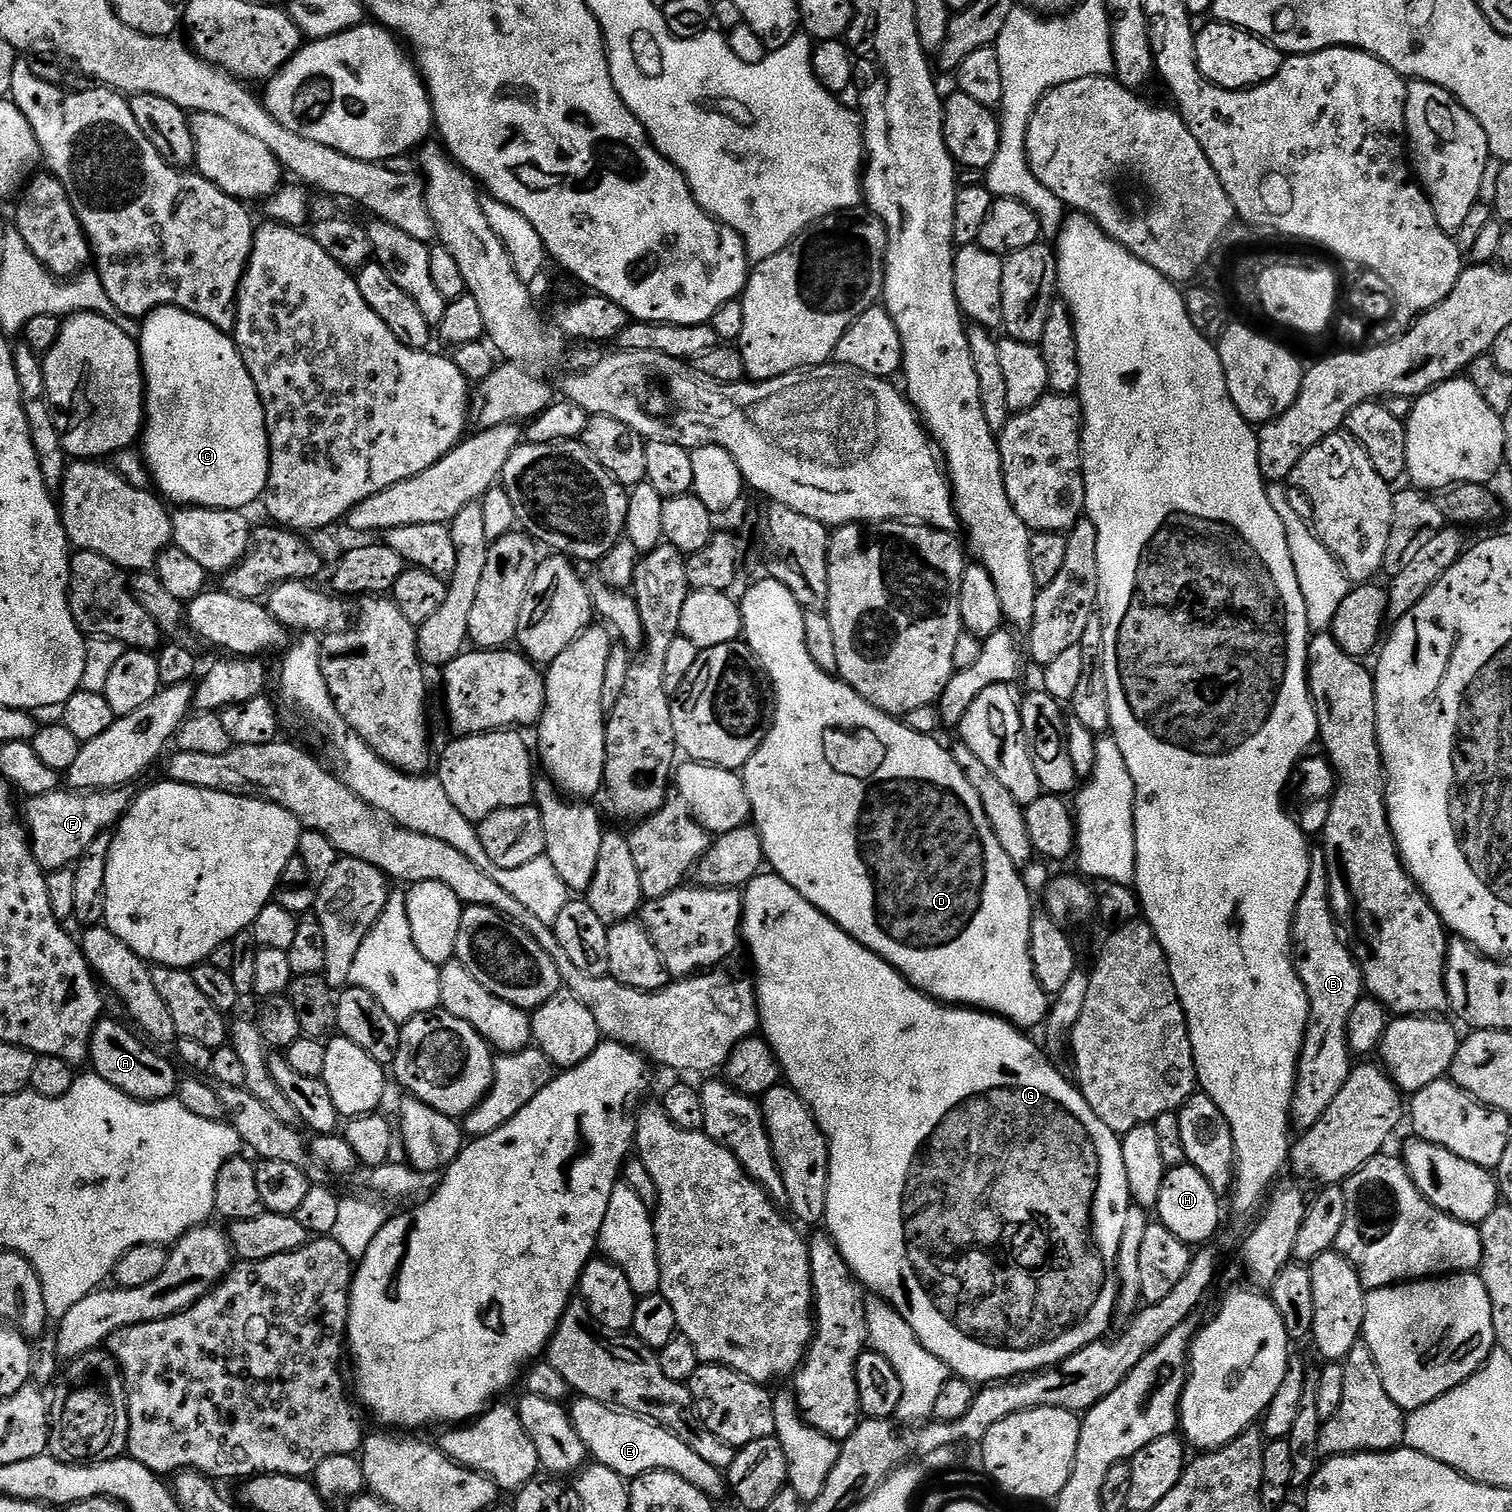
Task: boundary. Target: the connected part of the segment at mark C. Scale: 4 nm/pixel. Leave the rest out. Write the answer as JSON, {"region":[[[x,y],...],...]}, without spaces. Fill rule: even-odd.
{"region":[[[167,304],[155,308],[149,316],[143,317],[140,329],[140,361],[144,371],[144,430],[142,433],[142,455],[148,463],[148,472],[159,495],[165,501],[173,500],[176,506],[195,506],[197,508],[215,508],[217,510],[248,510],[252,503],[263,497],[270,474],[270,450],[268,449],[268,431],[266,430],[266,414],[262,406],[262,398],[258,398],[258,386],[254,386],[254,378],[250,378],[250,370],[246,370],[246,362],[242,362],[242,354],[236,348],[235,339],[229,333],[218,330],[210,322],[198,318],[181,308]]]}

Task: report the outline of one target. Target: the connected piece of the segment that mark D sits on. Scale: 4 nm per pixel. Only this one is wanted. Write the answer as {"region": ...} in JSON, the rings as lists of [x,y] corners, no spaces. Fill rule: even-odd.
{"region":[[[771,578],[763,579],[745,594],[744,600],[739,601],[739,606],[740,617],[744,623],[743,639],[752,647],[754,654],[767,670],[774,697],[772,729],[766,734],[762,746],[754,750],[750,762],[746,762],[742,769],[742,779],[752,807],[751,819],[760,834],[767,867],[790,886],[794,886],[794,890],[798,890],[798,894],[802,894],[806,902],[829,916],[842,931],[882,957],[925,996],[930,996],[945,1006],[963,1006],[1003,1016],[1021,1030],[1032,1030],[1028,1028],[1035,1024],[1043,1025],[1048,1019],[1050,997],[1042,990],[1030,958],[1030,922],[1034,911],[1034,896],[1024,884],[1021,869],[1016,868],[1014,862],[1010,862],[1010,858],[1002,851],[998,838],[994,838],[994,830],[990,830],[990,822],[986,818],[986,810],[982,810],[982,798],[978,798],[974,786],[970,786],[966,774],[962,774],[951,751],[947,747],[943,748],[936,736],[910,730],[904,725],[903,719],[887,716],[882,710],[870,706],[870,702],[866,702],[866,698],[862,698],[844,680],[833,673],[823,672],[814,662],[814,658],[810,658],[810,650],[806,650],[805,609],[801,608],[794,594],[790,594],[790,590],[782,586],[782,582]]]}

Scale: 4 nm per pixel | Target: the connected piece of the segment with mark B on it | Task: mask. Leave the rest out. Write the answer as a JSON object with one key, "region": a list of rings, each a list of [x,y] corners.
{"region":[[[1313,851],[1311,858],[1308,881],[1292,915],[1292,964],[1296,967],[1308,999],[1308,1025],[1296,1063],[1296,1093],[1292,1095],[1290,1117],[1291,1123],[1295,1127],[1297,1124],[1300,1130],[1312,1128],[1314,1122],[1326,1114],[1330,1102],[1334,1102],[1338,1090],[1346,1086],[1346,1078],[1350,1078],[1354,1057],[1348,1050],[1348,1019],[1354,1006],[1358,1006],[1365,995],[1360,965],[1356,963],[1349,945],[1342,939],[1332,914],[1324,853]]]}

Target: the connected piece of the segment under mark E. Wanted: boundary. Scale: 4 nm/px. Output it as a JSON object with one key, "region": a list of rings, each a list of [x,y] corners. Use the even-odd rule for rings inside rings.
{"region":[[[583,1398],[574,1400],[570,1404],[572,1425],[574,1430],[578,1430],[578,1436],[595,1463],[610,1466],[614,1474],[625,1478],[635,1478],[647,1472],[673,1472],[713,1498],[719,1498],[726,1492],[725,1473],[710,1466],[710,1462],[706,1462],[706,1458],[701,1458],[695,1450],[690,1450],[690,1446],[686,1446],[686,1442],[682,1442],[682,1438],[674,1435],[669,1428],[643,1416],[635,1416],[632,1412],[621,1412],[611,1404]]]}

